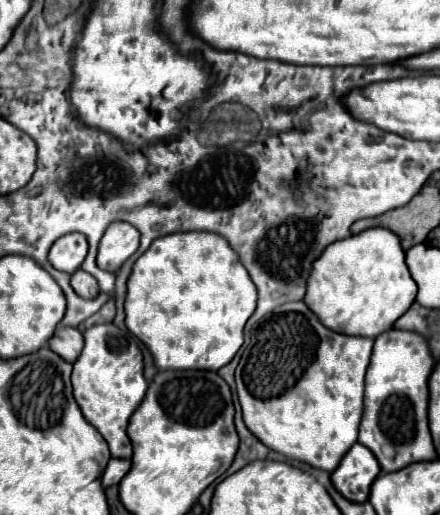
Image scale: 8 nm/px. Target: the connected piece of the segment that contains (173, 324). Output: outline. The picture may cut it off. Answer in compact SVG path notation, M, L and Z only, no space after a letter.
M193 231L171 233L159 237L151 247L135 261L127 281L125 299L125 325L127 329L147 345L159 371L167 369L205 369L219 371L243 345L243 327L255 311L257 291L249 273L241 265L237 253L217 233Z

